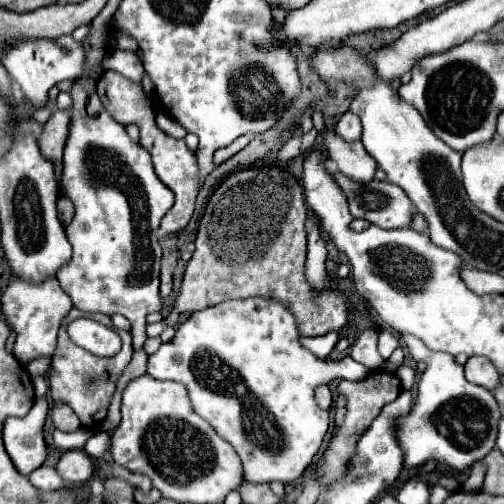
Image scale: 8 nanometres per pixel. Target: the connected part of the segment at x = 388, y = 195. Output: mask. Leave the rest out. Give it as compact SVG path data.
M334 171L334 177L346 193L352 217L366 219L366 221L370 221L378 227L386 227L386 229L400 229L400 227L408 227L412 223L412 215L416 213L414 203L410 203L410 199L398 185L388 183L388 181L376 181L376 179L372 179L370 183L356 183L338 171Z

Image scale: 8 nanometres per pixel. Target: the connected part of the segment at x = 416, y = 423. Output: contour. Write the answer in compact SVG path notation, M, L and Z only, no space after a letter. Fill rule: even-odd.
M404 335L402 341L416 361L426 363L426 371L418 383L416 403L398 423L398 441L404 449L404 467L418 467L434 459L454 471L470 469L496 447L500 409L494 395L488 389L466 381L464 367L458 365L452 355L432 353L412 335Z

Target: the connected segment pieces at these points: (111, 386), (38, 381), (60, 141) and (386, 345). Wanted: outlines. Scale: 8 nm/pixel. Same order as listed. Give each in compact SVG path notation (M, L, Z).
M64 319L60 333L58 333L58 349L54 353L52 369L50 369L50 397L54 403L66 403L78 415L82 427L90 429L90 427L98 427L108 413L110 399L116 391L116 381L132 357L132 335L130 335L130 331L112 327L122 337L120 353L116 353L114 357L96 357L90 351L74 345L70 341L68 331L66 331L70 323L72 323L70 319Z
M38 375L32 379L35 397L43 397L49 391L49 382L47 375Z
M62 109L54 111L38 139L38 147L44 159L52 161L54 165L62 161L62 151L64 151L68 133L70 133L70 111L62 111Z
M384 329L384 331L380 333L380 339L378 339L378 351L380 351L380 355L382 355L384 359L388 359L388 357L392 355L392 351L398 349L398 347L400 347L398 337L396 337L392 331Z

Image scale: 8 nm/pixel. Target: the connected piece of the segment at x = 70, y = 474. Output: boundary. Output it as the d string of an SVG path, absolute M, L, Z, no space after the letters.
M74 449L74 451L66 451L60 457L56 469L62 475L62 479L76 483L76 481L88 481L92 477L94 463L86 451Z

